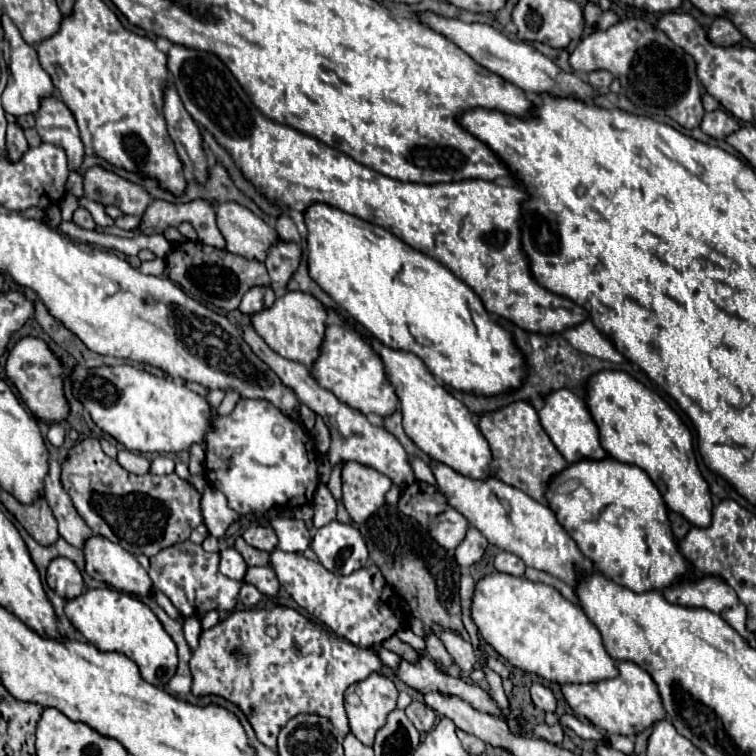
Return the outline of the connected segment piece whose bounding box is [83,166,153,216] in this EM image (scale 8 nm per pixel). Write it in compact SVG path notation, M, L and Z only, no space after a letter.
M91 166L83 174L85 198L99 202L103 206L117 206L123 214L141 216L149 202L153 200L143 186L137 186L115 172L109 172L101 166Z

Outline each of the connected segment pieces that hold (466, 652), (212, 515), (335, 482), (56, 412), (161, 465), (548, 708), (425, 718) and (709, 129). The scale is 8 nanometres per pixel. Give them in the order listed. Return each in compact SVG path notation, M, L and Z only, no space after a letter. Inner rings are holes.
M443 630L443 632L439 634L439 638L443 640L447 652L453 656L455 664L457 664L463 672L471 672L473 666L475 666L475 662L477 662L473 644L467 642L467 640L463 640L459 634L455 634L455 632L451 632L451 630Z
M205 486L201 492L201 516L209 534L215 538L223 538L227 528L239 520L239 514L229 508L227 498L213 486Z
M339 462L335 468L333 468L333 472L331 472L331 480L329 480L329 490L331 490L331 494L339 500L339 492L341 492L341 468L343 468L343 462Z
M25 336L25 338L17 340L17 344L11 348L11 352L7 356L7 364L5 364L7 378L19 390L27 408L33 412L33 416L37 420L47 422L47 424L61 422L69 416L69 402L65 398L63 380L61 380L63 370L65 370L63 362L49 350L45 340L35 338L35 336Z
M157 456L151 460L151 466L149 466L149 474L157 474L157 476L163 476L163 474L171 474L175 468L175 462L167 456Z
M533 684L531 686L531 698L533 704L545 712L555 712L555 696L549 688L541 686L541 684Z
M411 702L405 708L405 714L419 732L429 732L435 726L435 712L429 706L425 706L423 702Z
M715 110L715 112L707 112L703 122L701 122L701 130L715 138L715 140L723 140L725 136L729 136L731 132L739 130L739 122L725 110Z

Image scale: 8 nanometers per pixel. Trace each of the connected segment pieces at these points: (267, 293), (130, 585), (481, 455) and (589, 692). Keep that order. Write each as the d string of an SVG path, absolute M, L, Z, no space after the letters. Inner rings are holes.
M253 286L243 296L239 310L245 314L255 314L263 308L269 308L275 302L275 292L271 286Z
M91 536L83 544L85 554L85 572L95 580L103 580L109 586L147 596L153 582L149 582L149 574L137 562L133 554L113 544L103 536Z
M375 338L369 340L369 344L373 352L383 360L385 376L395 388L401 404L405 434L425 454L437 458L437 462L453 466L453 470L457 470L459 474L473 474L473 478L477 478L477 474L493 474L493 470L489 470L489 444L477 430L477 422L473 414L465 408L465 404L457 400L451 392L447 392L415 354L387 348Z
M617 662L619 676L595 684L565 684L563 694L575 716L587 718L593 726L609 732L635 736L665 718L665 708L655 680L633 662Z

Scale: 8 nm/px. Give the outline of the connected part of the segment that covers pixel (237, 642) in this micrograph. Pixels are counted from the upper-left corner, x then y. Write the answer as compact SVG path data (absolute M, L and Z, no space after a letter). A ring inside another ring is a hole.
M285 606L233 612L201 634L199 648L191 658L193 694L215 694L239 706L253 726L257 740L273 752L277 752L279 730L301 712L325 716L341 734L347 734L349 724L343 708L345 688L365 680L379 668L381 660L373 650L339 640L319 624ZM269 626L277 630L275 638L267 634Z

